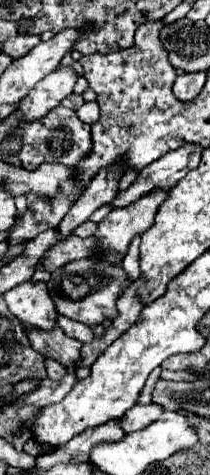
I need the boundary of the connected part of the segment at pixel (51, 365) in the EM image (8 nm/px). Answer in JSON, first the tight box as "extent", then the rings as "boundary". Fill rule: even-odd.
{"extent":[45,360,65,380],"boundary":[[[45,360],[45,368],[47,368],[47,378],[51,378],[51,380],[63,380],[65,368],[59,362]]]}

